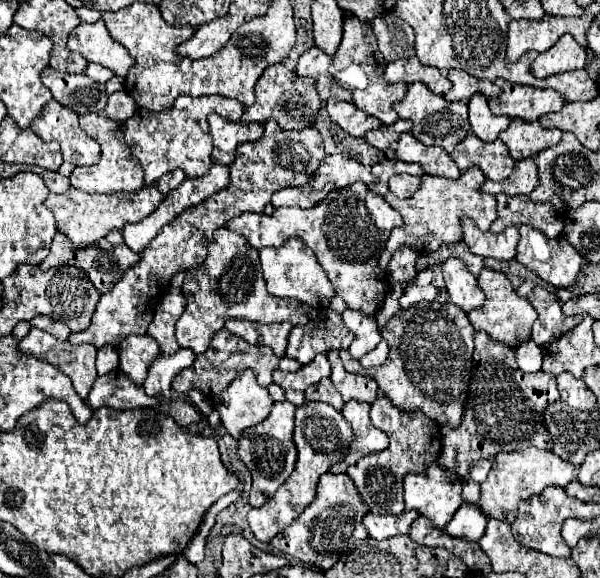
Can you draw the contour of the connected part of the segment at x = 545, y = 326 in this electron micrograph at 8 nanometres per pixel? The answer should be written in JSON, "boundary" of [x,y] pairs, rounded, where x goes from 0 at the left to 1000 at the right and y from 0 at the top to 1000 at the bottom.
{"boundary":[[[872,488],[865,495],[862,509],[868,516],[882,519],[882,526],[898,543],[898,550],[888,561],[888,578],[885,578],[885,588],[895,599],[905,599],[905,595],[915,595],[915,592],[932,588],[938,578],[945,578],[948,571],[955,571],[972,554],[972,547],[945,550],[935,540],[935,526],[932,526],[928,512],[918,509],[915,502],[888,491],[888,488]]]}

